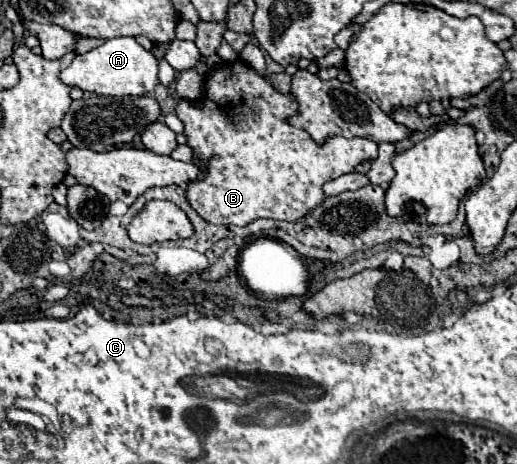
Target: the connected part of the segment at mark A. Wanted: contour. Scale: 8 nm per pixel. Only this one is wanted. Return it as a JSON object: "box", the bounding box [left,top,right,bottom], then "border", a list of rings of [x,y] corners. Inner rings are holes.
{"box":[59,37,159,97],"border":[[[133,37],[107,39],[101,47],[95,47],[83,55],[75,55],[71,65],[61,71],[59,79],[65,85],[111,97],[125,97],[125,95],[139,97],[151,93],[159,85],[157,59],[153,57],[151,51],[145,51]]]}

